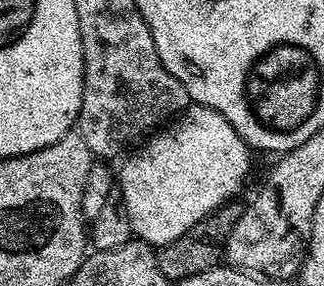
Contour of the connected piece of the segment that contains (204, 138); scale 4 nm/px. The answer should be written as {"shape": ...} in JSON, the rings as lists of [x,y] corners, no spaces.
{"shape":[[[190,104],[139,146],[124,158],[117,181],[132,234],[154,247],[172,243],[197,221],[230,202],[249,169],[250,147],[225,117],[199,104]]]}

